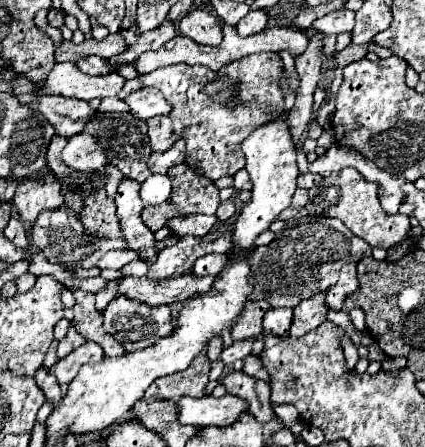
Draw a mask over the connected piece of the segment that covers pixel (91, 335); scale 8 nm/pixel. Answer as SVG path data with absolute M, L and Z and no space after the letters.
M75 290L73 292L77 298L77 304L73 306L75 318L75 330L89 342L97 342L105 356L121 356L125 354L123 344L119 344L109 332L105 332L103 328L103 312L95 308L95 294L91 292L83 292L83 290Z

